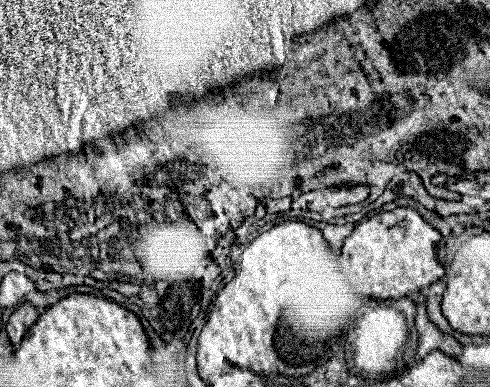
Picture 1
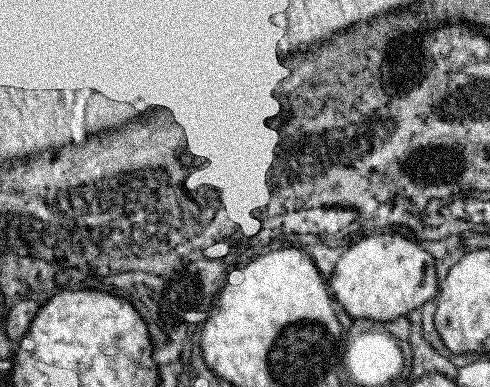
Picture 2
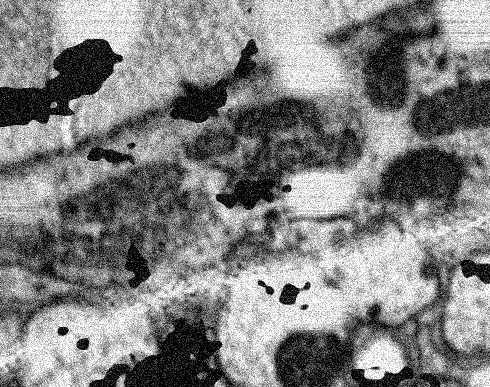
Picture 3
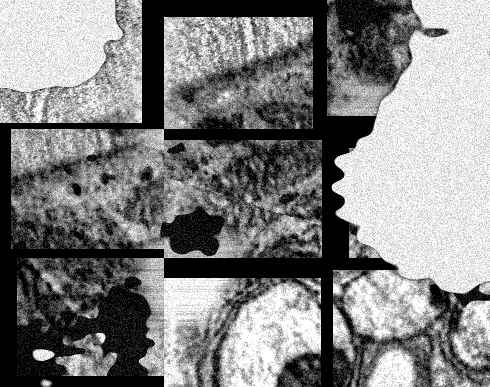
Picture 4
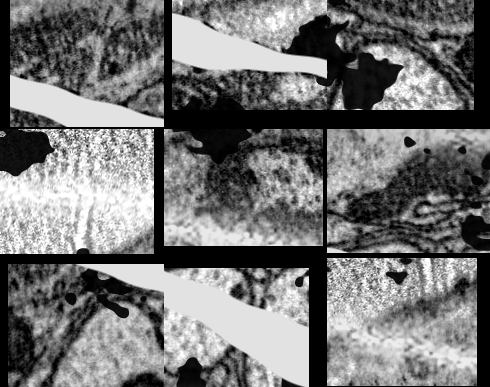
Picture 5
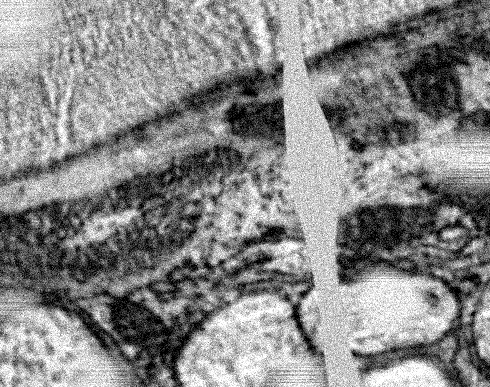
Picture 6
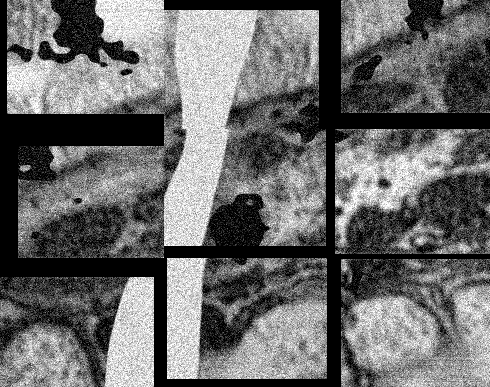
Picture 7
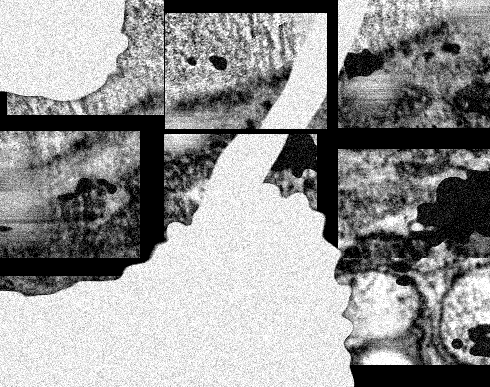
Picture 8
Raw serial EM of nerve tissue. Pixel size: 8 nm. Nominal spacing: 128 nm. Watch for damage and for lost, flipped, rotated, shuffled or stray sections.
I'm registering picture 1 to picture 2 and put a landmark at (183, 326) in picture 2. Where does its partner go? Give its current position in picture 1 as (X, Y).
(179, 340)

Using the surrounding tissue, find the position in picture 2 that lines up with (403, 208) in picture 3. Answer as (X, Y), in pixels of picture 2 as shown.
(413, 203)

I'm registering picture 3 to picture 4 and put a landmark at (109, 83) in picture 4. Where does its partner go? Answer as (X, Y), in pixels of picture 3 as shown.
(137, 87)

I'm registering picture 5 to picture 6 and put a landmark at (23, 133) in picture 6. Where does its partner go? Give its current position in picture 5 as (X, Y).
(40, 249)

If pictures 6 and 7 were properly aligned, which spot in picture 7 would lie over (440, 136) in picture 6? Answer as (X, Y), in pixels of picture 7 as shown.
(444, 141)

